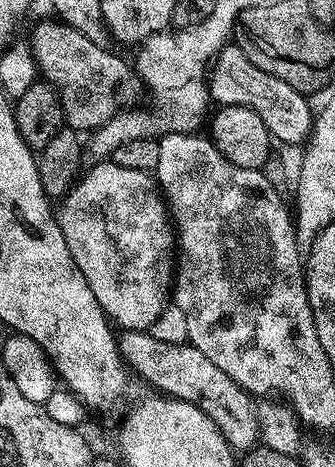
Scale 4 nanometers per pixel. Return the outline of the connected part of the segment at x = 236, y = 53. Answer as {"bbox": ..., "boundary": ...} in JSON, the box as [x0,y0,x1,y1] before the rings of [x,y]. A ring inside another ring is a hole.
{"bbox":[208,43,316,146],"boundary":[[[237,43],[223,45],[213,58],[208,69],[208,93],[213,100],[214,97],[218,100],[219,106],[239,105],[256,111],[256,115],[264,119],[264,127],[268,127],[271,138],[282,145],[301,146],[314,128],[316,113],[309,107],[307,94],[288,87],[284,79],[276,79],[276,75],[256,67]]]}

